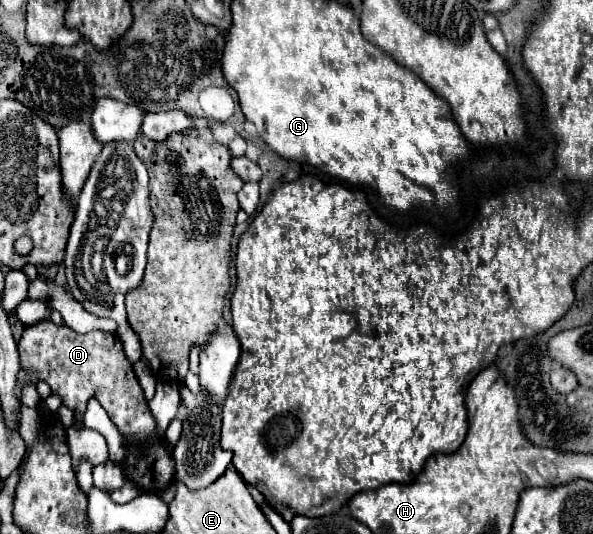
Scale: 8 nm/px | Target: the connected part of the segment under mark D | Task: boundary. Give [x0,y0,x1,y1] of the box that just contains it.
[19,321,175,493]

